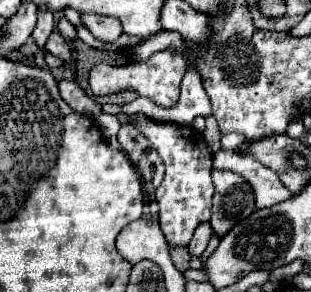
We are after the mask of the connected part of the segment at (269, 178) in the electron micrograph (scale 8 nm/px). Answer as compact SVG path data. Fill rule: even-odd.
M217 151L213 155L213 167L229 169L241 175L253 187L255 205L261 209L281 203L293 195L289 189L281 185L273 169L261 165L259 161L253 161L251 157L237 157L237 151Z

